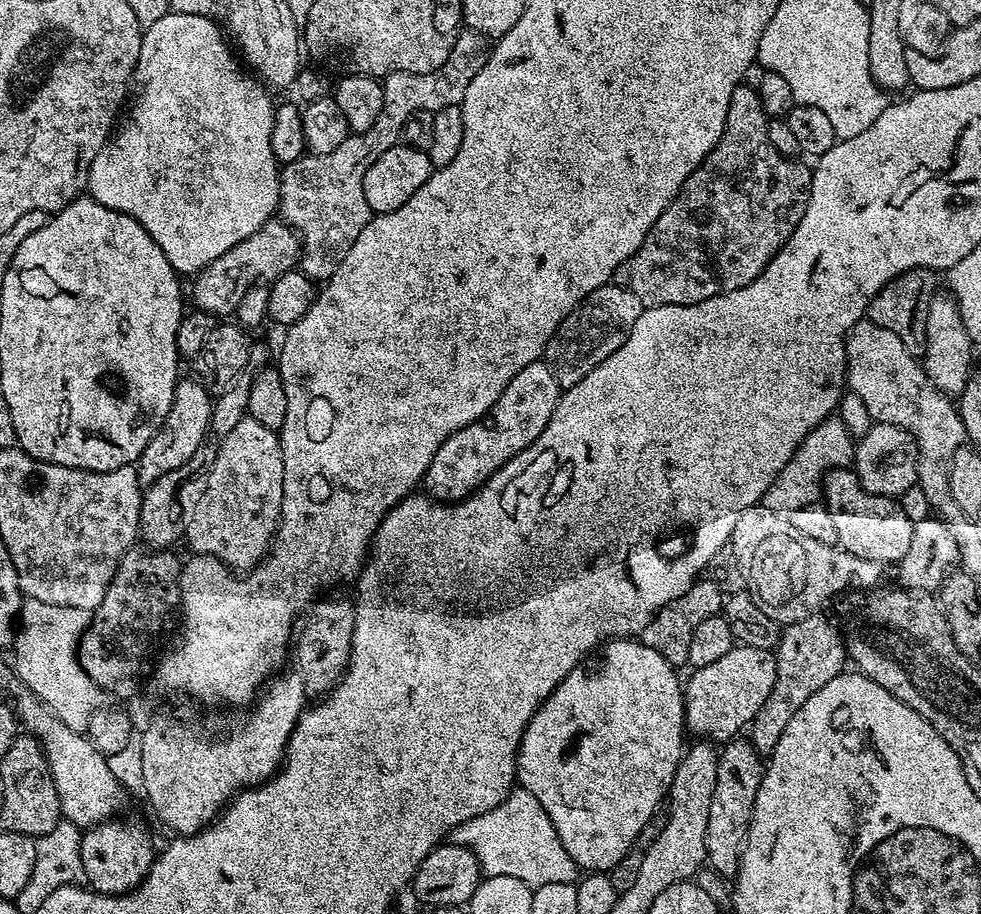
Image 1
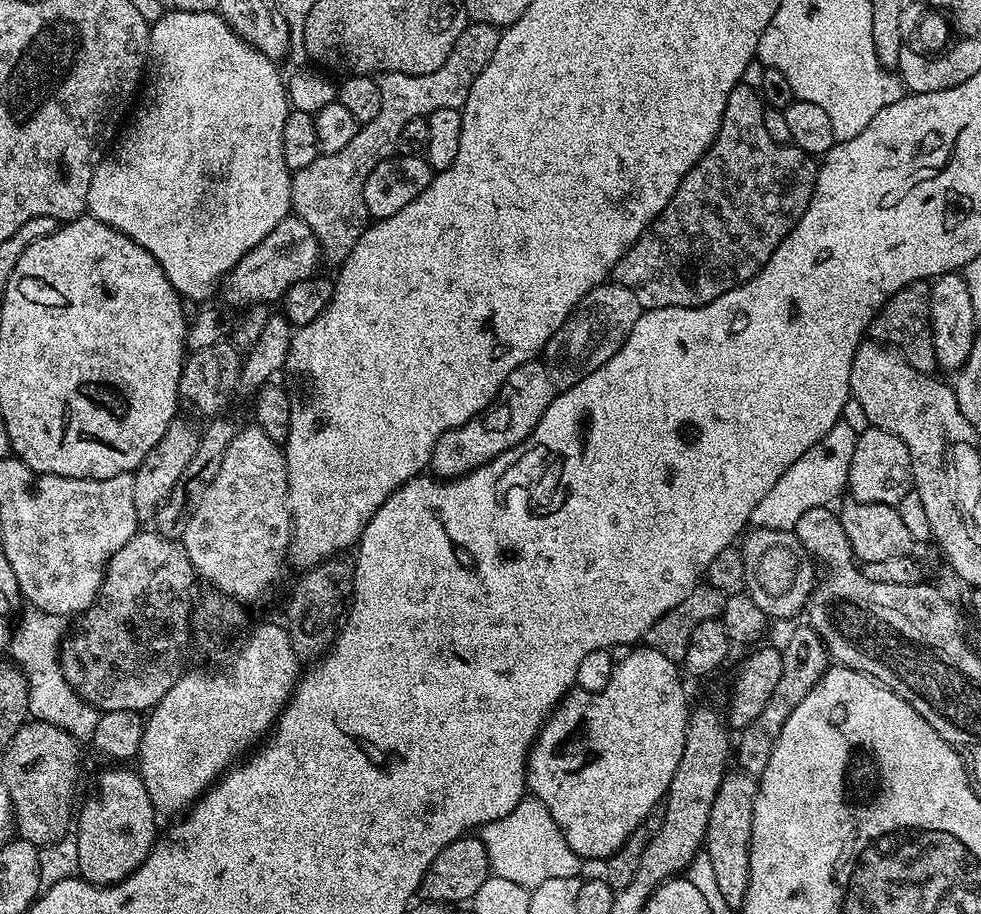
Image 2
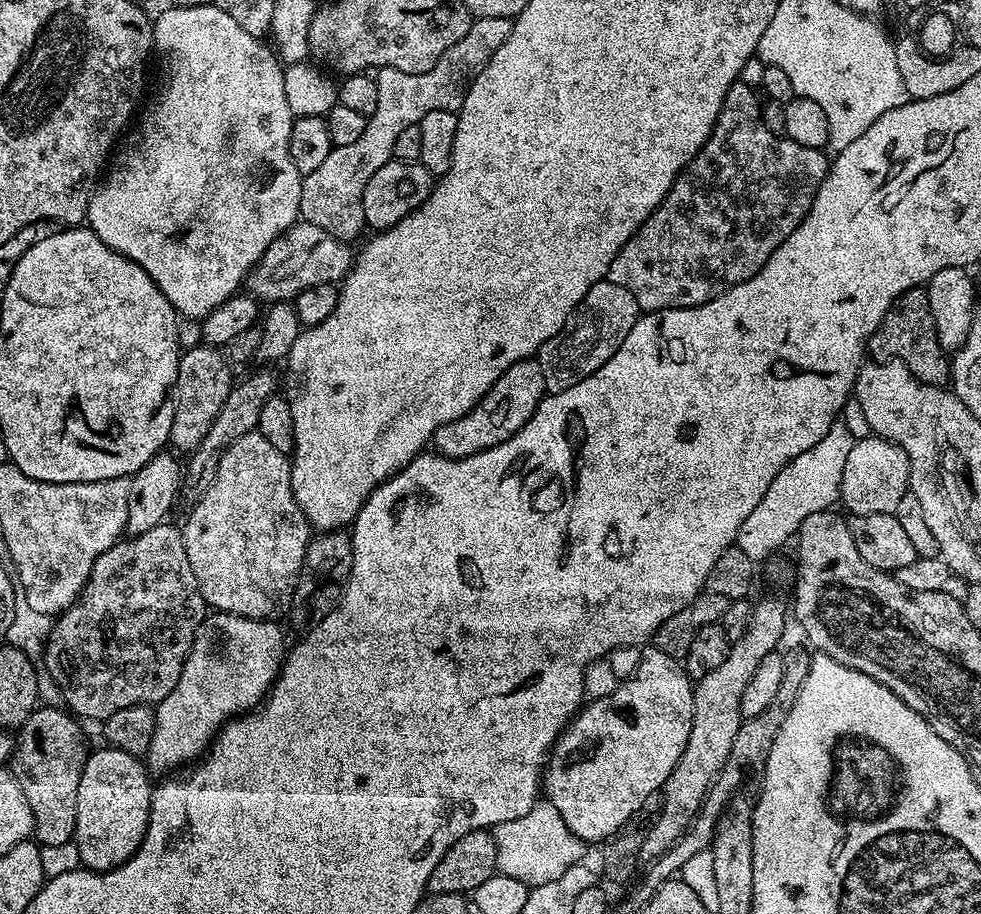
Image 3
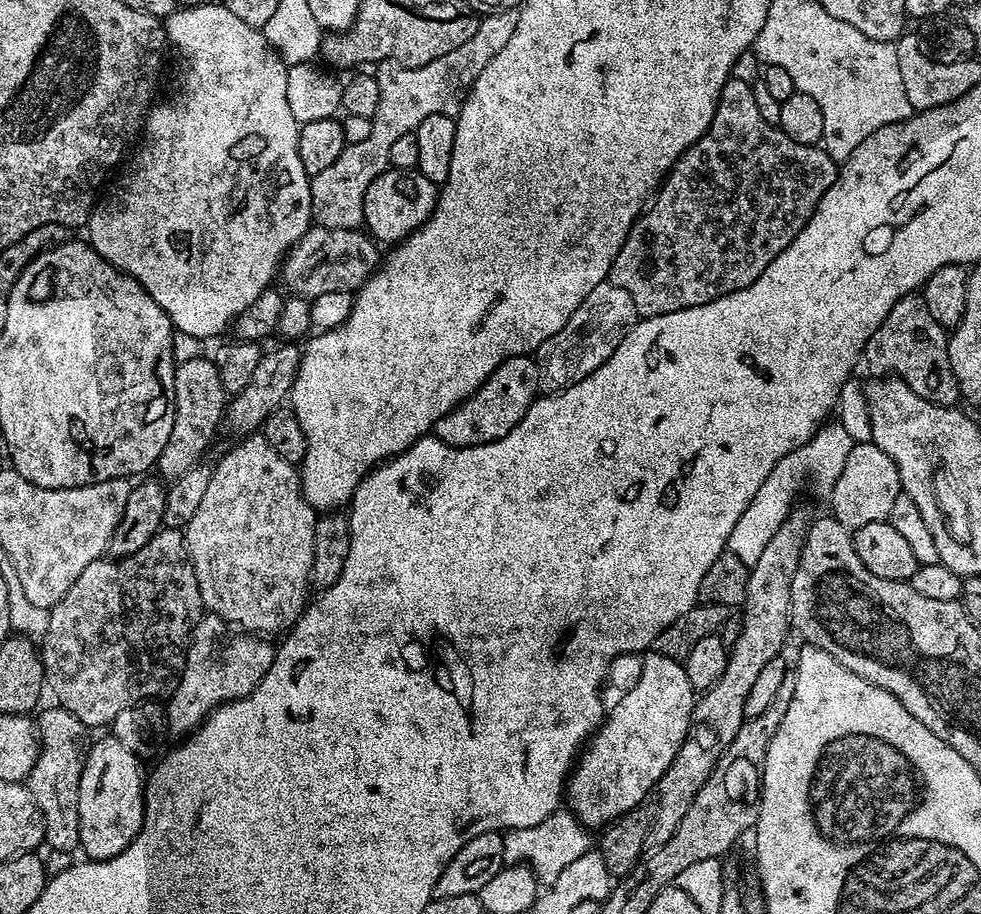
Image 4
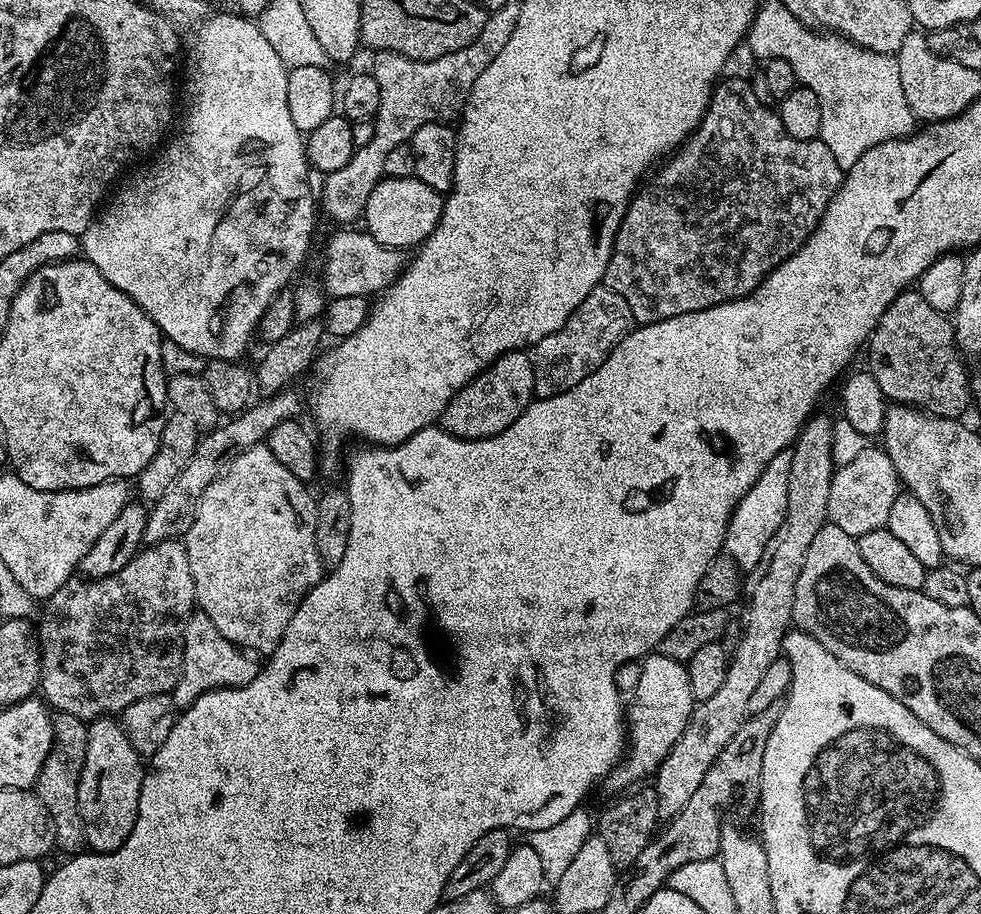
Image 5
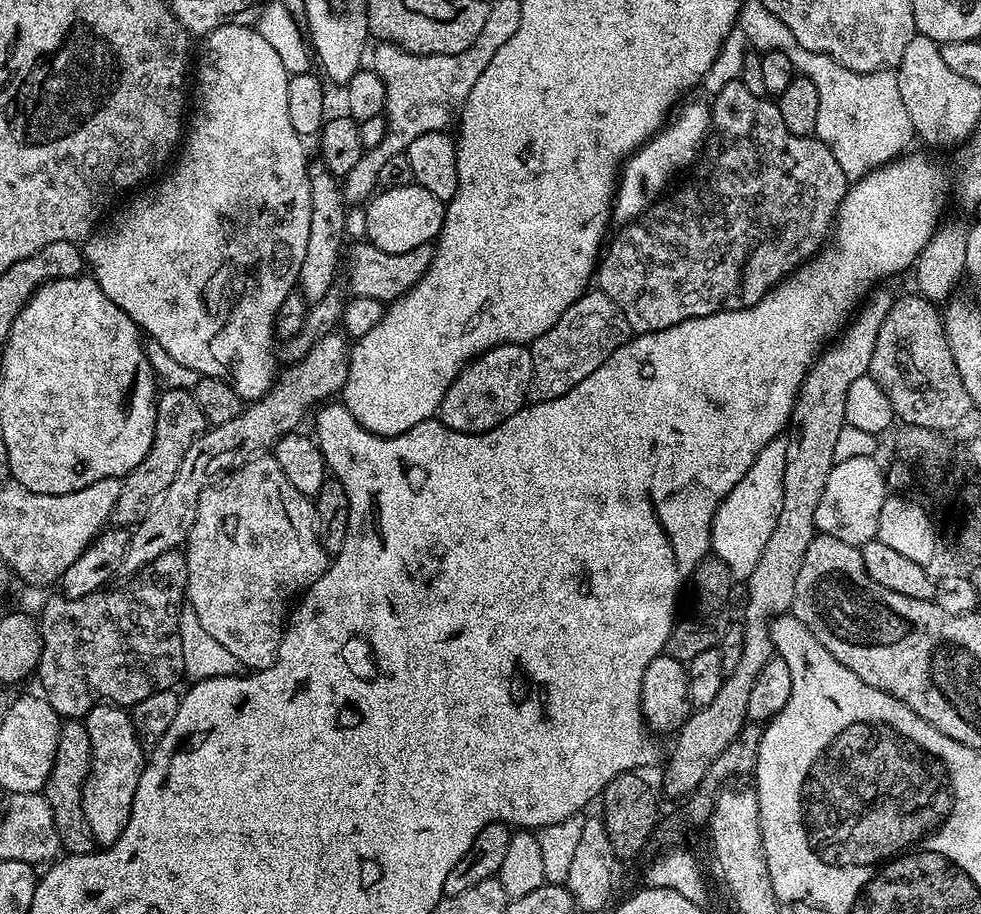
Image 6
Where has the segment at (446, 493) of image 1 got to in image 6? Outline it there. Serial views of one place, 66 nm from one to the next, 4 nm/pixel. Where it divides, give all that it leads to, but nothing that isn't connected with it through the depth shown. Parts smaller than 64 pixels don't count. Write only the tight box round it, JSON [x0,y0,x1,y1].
[438,344,532,432]

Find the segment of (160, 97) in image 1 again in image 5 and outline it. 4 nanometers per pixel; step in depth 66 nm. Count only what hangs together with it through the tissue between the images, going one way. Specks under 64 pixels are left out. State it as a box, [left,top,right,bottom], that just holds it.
[82,12,318,361]

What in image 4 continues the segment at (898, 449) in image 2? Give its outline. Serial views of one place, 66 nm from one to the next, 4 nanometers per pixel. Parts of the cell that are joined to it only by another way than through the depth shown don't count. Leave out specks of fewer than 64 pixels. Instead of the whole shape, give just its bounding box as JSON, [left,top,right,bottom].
[830,442,901,530]

